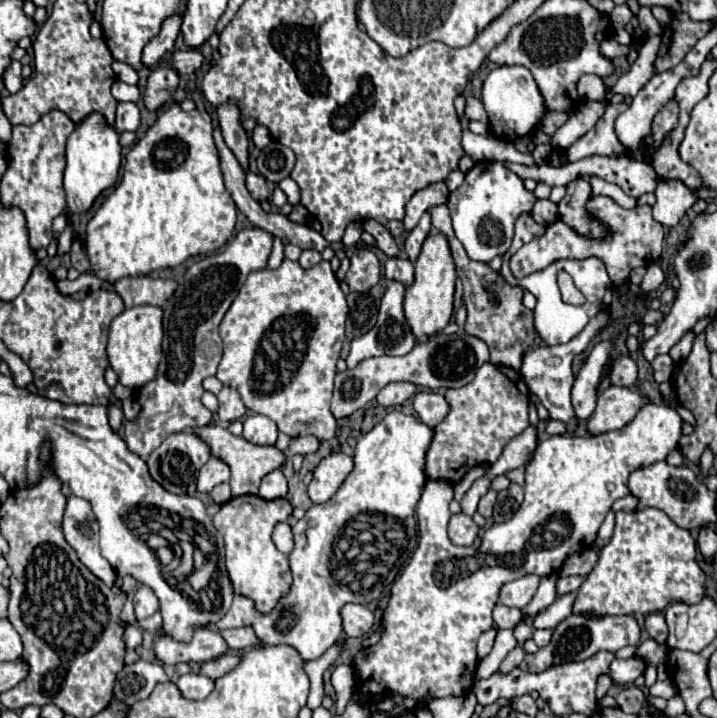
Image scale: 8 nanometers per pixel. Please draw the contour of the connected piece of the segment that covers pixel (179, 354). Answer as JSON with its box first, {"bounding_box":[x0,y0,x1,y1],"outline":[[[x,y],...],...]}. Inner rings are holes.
{"bounding_box":[124,229,272,457],"outline":[[[242,229],[234,235],[234,239],[218,253],[208,255],[196,261],[184,275],[184,281],[178,285],[176,293],[168,299],[164,309],[164,357],[158,367],[158,375],[154,381],[144,385],[138,391],[138,401],[142,411],[136,421],[124,423],[124,441],[132,453],[140,453],[140,457],[148,457],[170,433],[180,429],[166,429],[166,417],[186,417],[198,415],[202,381],[208,375],[216,373],[216,367],[222,357],[222,341],[218,335],[218,325],[232,305],[240,285],[246,281],[248,273],[266,267],[268,253],[272,249],[272,235],[264,229]],[[162,387],[174,387],[172,393],[160,393]]]}

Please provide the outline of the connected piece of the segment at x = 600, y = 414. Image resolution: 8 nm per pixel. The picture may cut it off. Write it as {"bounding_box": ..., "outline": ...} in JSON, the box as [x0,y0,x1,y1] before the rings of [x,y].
{"bounding_box":[588,385,642,435],"outline":[[[610,385],[598,395],[596,411],[592,419],[588,421],[588,431],[592,435],[600,435],[606,431],[622,429],[628,421],[636,417],[636,413],[642,407],[642,397],[628,389],[628,387],[616,387]]]}

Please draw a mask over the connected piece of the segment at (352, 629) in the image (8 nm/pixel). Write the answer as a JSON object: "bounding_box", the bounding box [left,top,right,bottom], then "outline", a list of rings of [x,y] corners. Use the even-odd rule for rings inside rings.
{"bounding_box":[340,603,374,637],"outline":[[[348,603],[342,607],[340,615],[342,615],[342,629],[346,637],[360,637],[368,633],[374,625],[374,615],[366,605]]]}

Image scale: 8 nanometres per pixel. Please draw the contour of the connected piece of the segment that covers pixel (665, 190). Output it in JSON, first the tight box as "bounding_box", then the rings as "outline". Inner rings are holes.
{"bounding_box":[652,181,696,227],"outline":[[[660,181],[656,191],[656,203],[652,205],[654,219],[664,227],[674,227],[694,205],[696,197],[680,181]]]}

